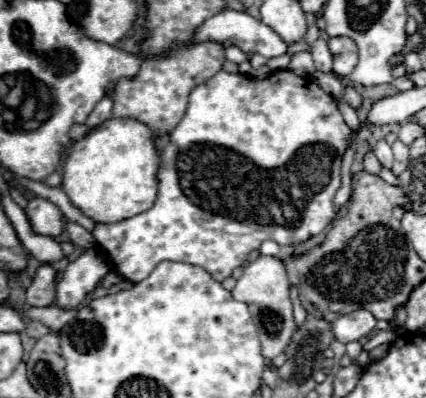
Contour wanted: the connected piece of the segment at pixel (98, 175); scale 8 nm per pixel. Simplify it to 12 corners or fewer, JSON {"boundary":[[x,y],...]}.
{"boundary":[[110,118],[72,144],[62,188],[94,222],[158,196],[154,132]]}

